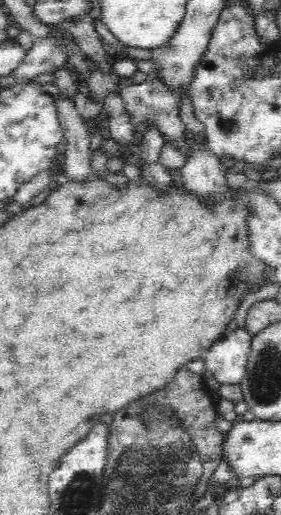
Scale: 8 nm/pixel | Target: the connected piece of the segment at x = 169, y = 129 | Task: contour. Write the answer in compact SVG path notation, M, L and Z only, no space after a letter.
M149 76L147 80L139 84L130 84L126 87L117 86L112 89L112 94L116 94L120 98L125 112L129 115L129 119L134 124L144 123L147 127L156 128L158 136L162 136L162 142L166 145L174 145L178 149L178 153L187 159L191 156L191 145L186 138L186 126L180 120L178 114L178 98L172 96L160 82L154 80L154 77Z

